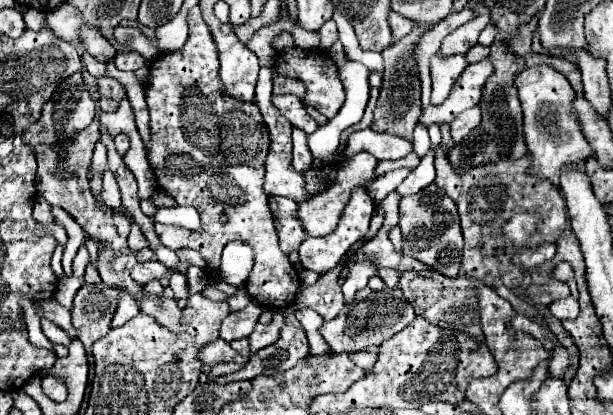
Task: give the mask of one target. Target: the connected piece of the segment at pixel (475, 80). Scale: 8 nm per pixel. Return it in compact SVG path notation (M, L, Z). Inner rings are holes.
M490 58L482 60L482 62L476 62L476 64L470 64L464 74L456 80L450 96L446 98L444 104L440 106L428 106L422 116L420 116L420 122L424 126L430 126L432 122L436 124L444 124L444 122L452 122L456 114L476 106L480 102L480 96L482 96L482 88L488 80L488 76L492 74L492 62Z

